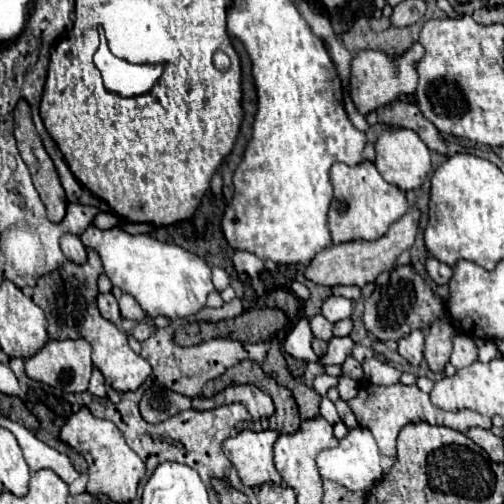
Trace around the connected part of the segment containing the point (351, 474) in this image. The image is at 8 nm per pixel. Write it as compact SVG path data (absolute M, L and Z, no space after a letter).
M357 426L357 428L349 430L349 434L343 440L339 440L339 444L335 448L323 450L317 456L317 466L319 466L319 474L323 476L323 480L335 480L335 482L347 486L349 490L365 494L373 488L375 480L379 480L383 476L379 460L381 460L381 452L373 440L373 434L367 428Z

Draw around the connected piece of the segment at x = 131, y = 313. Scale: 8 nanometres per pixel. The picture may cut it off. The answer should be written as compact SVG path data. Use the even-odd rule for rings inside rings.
M123 294L123 296L121 296L119 308L121 308L121 316L123 316L123 318L135 320L135 322L139 322L139 320L145 318L143 308L141 308L141 306L137 304L137 300L135 300L133 296L129 296L129 294Z

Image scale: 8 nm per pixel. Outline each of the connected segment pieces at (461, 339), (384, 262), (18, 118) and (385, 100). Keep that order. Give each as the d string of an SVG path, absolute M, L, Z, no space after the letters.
M457 334L453 338L453 352L451 352L451 364L455 368L465 368L469 364L473 364L477 360L477 346L475 340L465 336L465 334Z
M409 210L401 220L397 220L389 232L373 242L347 242L347 244L339 244L339 246L329 246L325 250L321 250L305 268L305 278L309 278L315 284L323 284L323 286L365 286L367 282L373 282L381 272L391 270L397 256L407 250L409 246L413 246L415 242L415 234L417 234L417 224L419 224L419 210Z
M19 100L17 108L15 108L15 138L17 138L17 148L19 148L19 154L21 158L25 160L29 172L31 172L31 178L33 178L33 184L47 208L47 216L51 222L61 222L63 216L65 216L65 210L67 210L67 198L65 198L65 190L59 182L59 176L57 176L57 170L53 166L53 160L49 158L49 154L45 152L43 148L43 142L39 138L39 134L35 132L35 126L33 126L33 120L31 120L31 108L27 104L27 100Z
M415 42L399 56L389 56L381 50L363 50L351 62L351 98L357 110L365 116L379 106L391 104L401 94L413 94L417 88L417 64L423 58L423 46Z

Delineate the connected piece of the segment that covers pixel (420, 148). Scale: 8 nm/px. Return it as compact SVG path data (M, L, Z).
M389 128L383 130L375 142L375 166L381 172L381 176L395 184L397 188L401 188L403 192L407 190L417 190L427 176L431 174L433 166L431 166L431 158L429 158L429 148L425 146L425 142L409 128Z

